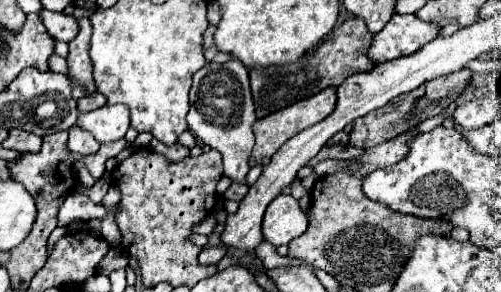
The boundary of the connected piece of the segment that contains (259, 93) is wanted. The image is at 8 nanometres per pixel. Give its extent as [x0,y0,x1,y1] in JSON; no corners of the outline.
[250,18,376,118]

